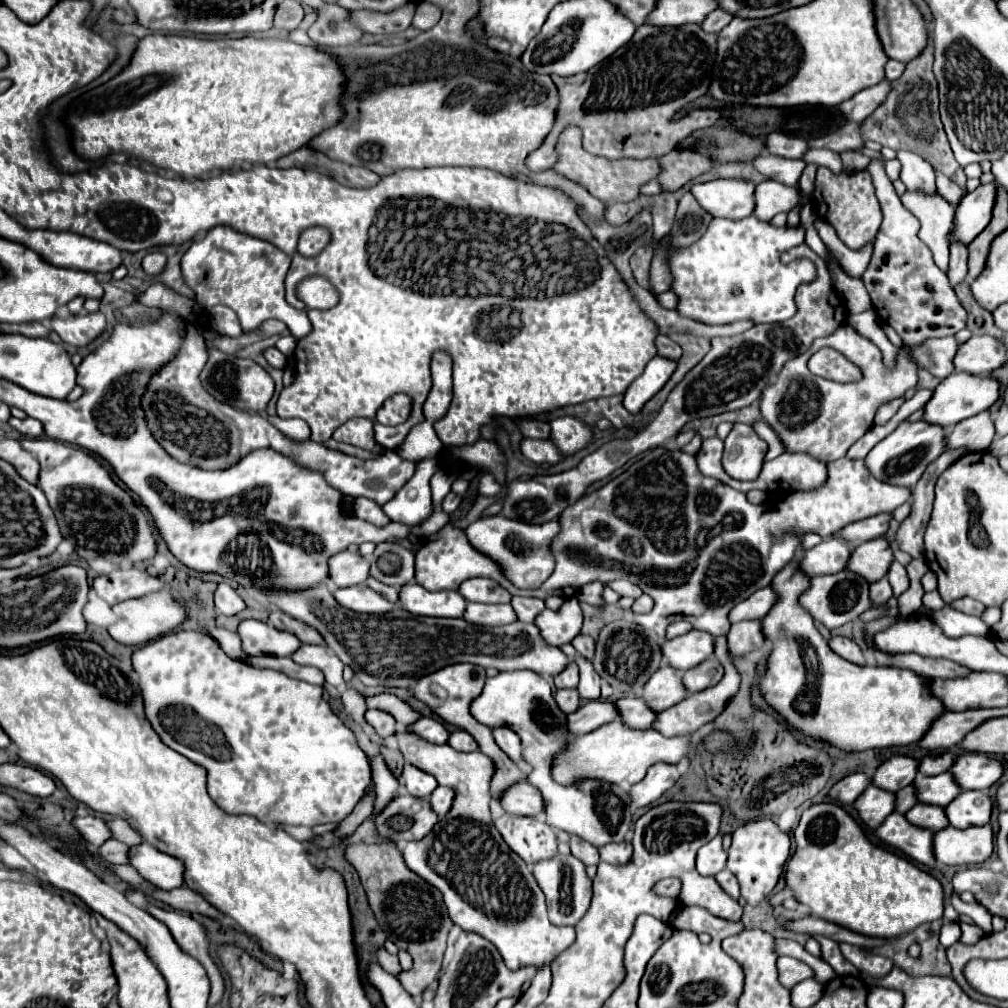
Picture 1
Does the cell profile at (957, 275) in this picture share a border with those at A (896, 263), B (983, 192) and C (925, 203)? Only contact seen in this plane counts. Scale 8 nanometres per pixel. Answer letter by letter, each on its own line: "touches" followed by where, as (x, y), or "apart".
A: touches (948, 281)
B: touches (959, 242)
C: touches (948, 257)

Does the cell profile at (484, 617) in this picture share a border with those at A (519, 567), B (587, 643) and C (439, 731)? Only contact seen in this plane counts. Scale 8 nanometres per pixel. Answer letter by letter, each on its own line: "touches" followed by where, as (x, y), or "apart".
A: apart
B: apart
C: apart

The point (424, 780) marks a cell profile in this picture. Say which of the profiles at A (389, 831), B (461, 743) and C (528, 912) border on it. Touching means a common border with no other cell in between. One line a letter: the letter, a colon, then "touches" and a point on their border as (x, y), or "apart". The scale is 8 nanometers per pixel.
A: touches (414, 796)
B: apart
C: touches (423, 771)

